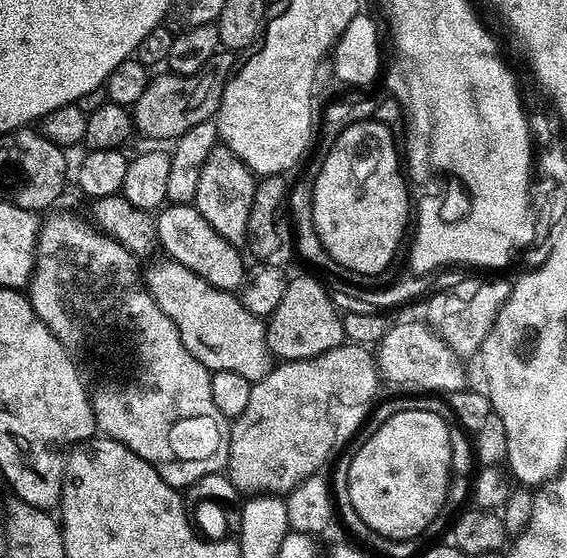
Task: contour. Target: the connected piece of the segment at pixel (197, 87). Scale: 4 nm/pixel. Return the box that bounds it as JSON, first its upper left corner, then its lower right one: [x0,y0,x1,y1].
[130,49,234,141]

